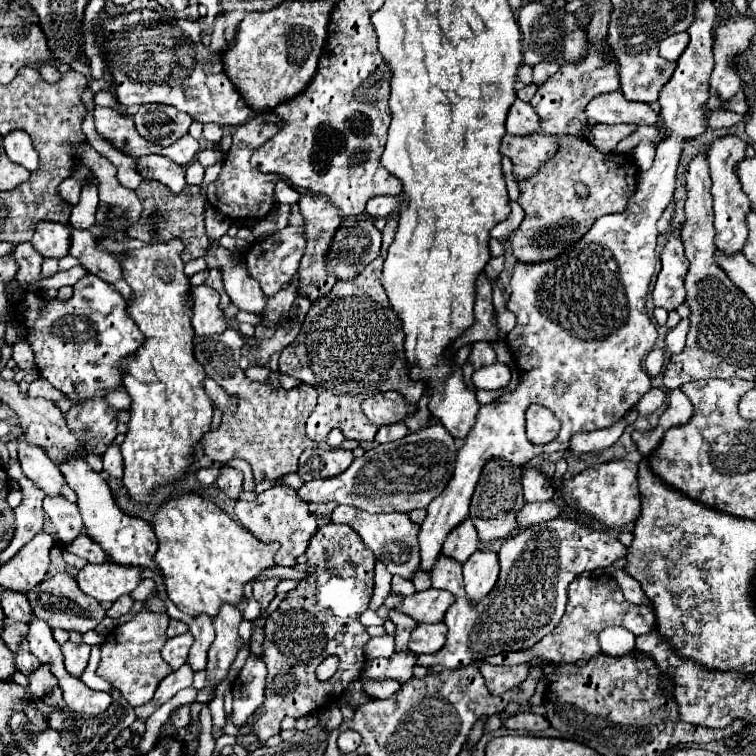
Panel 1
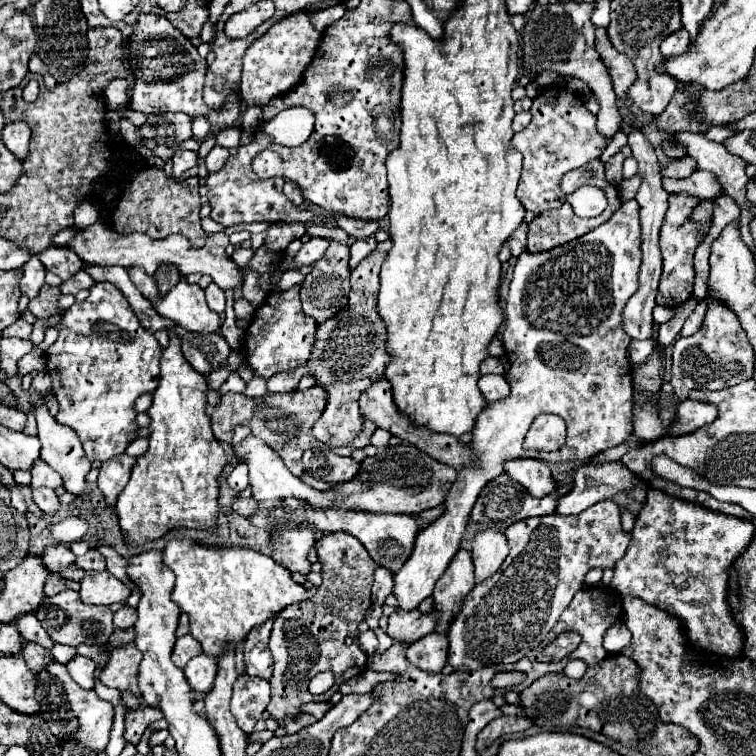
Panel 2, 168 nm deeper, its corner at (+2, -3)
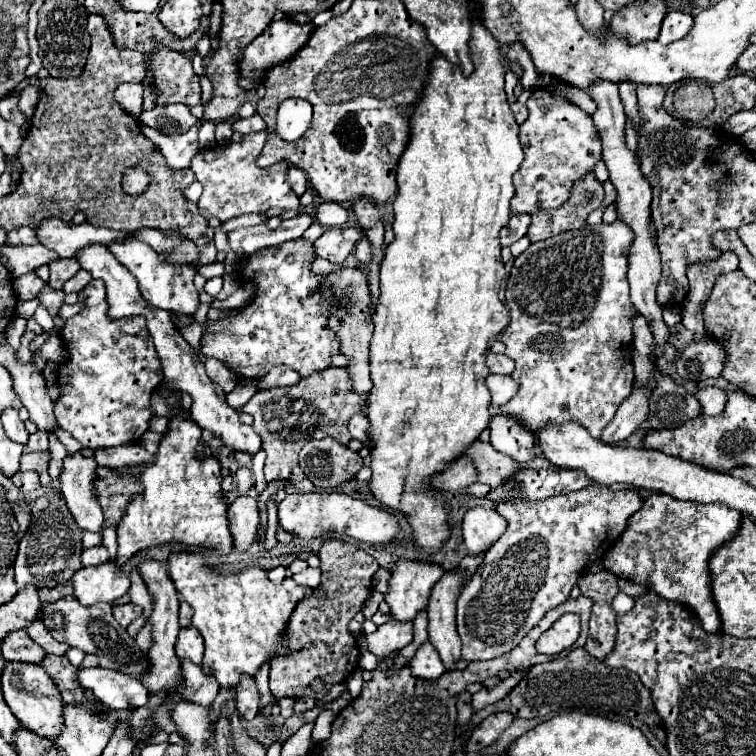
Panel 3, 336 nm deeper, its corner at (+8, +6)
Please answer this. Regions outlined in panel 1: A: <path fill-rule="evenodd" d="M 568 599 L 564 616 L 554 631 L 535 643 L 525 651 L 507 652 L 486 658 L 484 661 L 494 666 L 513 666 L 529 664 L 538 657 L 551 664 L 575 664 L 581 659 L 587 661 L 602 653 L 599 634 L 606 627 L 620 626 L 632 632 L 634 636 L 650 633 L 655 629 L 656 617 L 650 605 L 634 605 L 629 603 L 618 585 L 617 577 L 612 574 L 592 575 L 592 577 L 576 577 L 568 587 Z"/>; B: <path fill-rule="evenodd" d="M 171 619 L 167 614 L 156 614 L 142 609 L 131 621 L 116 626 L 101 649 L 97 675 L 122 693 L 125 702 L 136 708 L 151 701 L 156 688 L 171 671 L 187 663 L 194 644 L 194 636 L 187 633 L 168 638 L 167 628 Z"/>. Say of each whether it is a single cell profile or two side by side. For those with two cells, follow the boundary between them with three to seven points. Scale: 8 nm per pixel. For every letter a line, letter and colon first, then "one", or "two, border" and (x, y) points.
A: one
B: two, border (169, 638), (164, 643), (160, 653), (163, 660), (173, 669)

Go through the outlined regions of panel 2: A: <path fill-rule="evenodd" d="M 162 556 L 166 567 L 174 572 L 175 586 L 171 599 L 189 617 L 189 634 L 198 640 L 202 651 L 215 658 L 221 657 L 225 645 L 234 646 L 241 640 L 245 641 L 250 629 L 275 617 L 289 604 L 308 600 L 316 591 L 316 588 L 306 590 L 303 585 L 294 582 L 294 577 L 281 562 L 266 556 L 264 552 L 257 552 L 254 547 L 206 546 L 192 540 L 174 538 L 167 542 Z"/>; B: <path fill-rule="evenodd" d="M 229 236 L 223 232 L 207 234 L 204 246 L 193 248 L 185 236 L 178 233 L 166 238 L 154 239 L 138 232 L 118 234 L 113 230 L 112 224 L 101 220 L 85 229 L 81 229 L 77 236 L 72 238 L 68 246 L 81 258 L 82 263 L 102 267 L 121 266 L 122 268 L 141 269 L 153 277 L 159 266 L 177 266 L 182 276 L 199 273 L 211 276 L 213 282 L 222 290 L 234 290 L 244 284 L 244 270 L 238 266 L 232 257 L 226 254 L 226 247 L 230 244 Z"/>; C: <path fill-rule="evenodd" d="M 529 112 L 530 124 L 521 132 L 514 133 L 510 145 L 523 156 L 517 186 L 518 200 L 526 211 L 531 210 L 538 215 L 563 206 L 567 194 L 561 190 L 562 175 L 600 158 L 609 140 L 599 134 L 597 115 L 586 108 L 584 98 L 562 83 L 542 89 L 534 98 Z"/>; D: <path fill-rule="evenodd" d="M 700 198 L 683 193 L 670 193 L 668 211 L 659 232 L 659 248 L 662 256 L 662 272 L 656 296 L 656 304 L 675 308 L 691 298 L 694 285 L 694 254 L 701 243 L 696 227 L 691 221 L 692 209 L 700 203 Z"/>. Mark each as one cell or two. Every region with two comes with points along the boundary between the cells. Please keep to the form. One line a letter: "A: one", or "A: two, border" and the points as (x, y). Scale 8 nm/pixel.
A: one
B: one
C: one
D: one

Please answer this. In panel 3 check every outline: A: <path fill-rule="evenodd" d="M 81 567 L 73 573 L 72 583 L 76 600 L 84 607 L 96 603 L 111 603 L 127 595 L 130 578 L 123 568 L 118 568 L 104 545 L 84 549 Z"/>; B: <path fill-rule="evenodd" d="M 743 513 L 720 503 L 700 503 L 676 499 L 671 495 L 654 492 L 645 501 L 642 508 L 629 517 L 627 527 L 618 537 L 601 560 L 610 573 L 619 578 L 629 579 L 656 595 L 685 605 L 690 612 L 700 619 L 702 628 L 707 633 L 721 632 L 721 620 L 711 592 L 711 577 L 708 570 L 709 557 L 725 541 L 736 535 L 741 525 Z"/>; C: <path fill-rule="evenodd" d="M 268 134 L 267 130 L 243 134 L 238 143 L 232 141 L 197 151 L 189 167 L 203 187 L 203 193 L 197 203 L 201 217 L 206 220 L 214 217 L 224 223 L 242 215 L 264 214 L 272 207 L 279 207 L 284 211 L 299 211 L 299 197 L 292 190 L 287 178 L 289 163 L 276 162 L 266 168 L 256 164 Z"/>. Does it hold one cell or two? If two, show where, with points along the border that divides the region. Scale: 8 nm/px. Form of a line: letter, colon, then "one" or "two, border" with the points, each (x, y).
A: two, border (113, 561), (98, 564), (83, 566)
B: one
C: one

